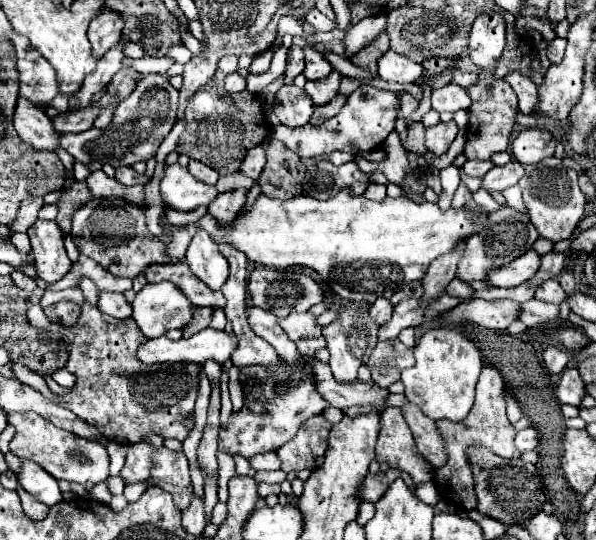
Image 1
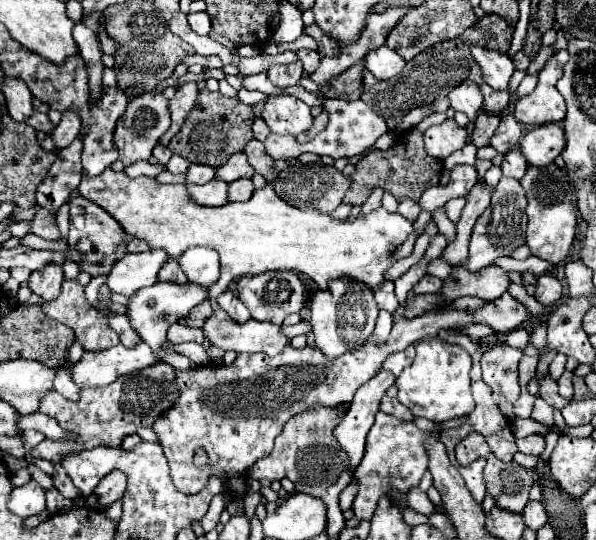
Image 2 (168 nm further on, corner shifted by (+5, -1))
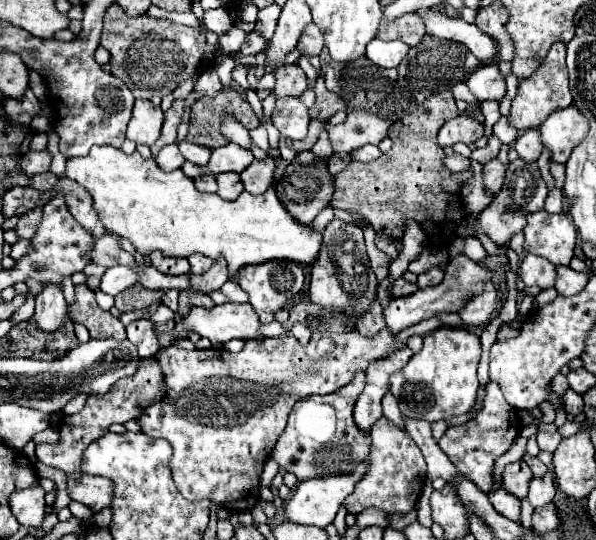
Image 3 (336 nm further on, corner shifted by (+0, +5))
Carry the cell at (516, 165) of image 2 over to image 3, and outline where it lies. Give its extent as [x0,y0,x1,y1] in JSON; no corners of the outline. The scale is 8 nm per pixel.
[514,128,542,162]

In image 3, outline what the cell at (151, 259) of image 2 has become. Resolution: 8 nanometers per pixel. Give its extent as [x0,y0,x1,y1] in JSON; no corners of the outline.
[100,266,138,296]

